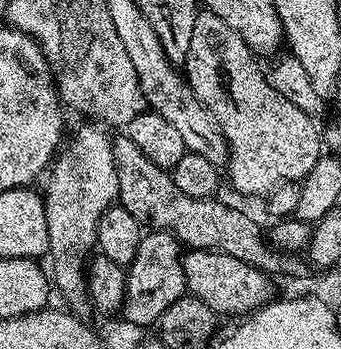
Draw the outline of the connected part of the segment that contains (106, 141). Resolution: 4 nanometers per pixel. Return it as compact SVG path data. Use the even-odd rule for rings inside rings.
M83 123L79 130L58 150L49 169L43 210L47 216L49 273L53 285L68 301L76 314L86 314L87 266L97 245L97 227L105 210L119 200L117 167L113 159L112 134L102 124Z

